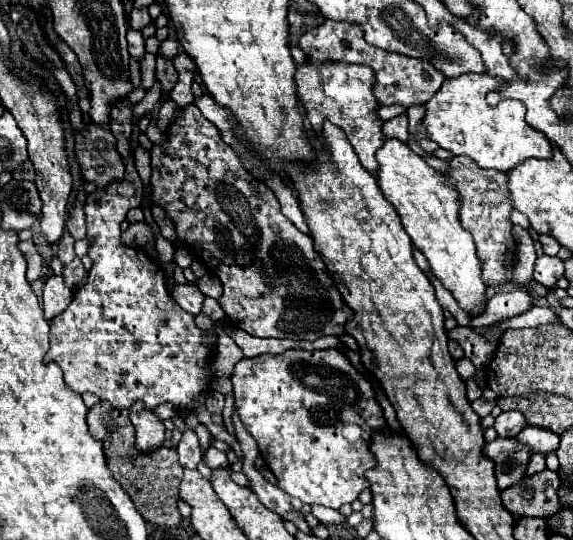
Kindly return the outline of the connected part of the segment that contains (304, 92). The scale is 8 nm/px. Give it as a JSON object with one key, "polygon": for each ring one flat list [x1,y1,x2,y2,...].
{"polygon":[[329,62,321,66,303,64,295,72,297,96,307,112,307,118,313,130,323,128,323,120,331,120,335,126,343,128,353,150,357,152,363,168,369,172,377,170,375,152,381,148,383,134,381,134,381,120,377,120,377,100,373,96,373,70,369,66,359,64,343,64,343,62]]}

